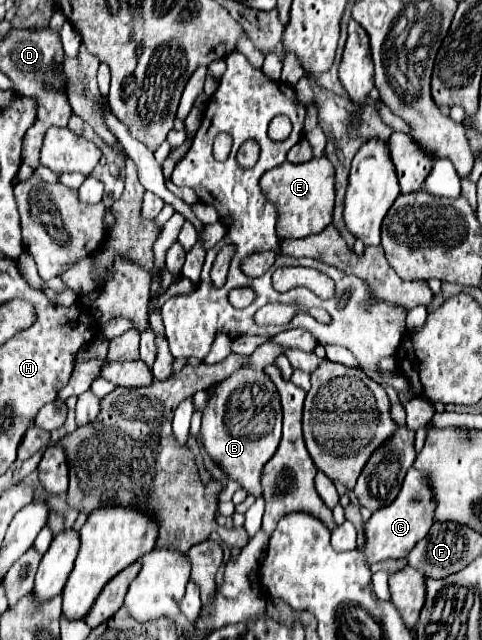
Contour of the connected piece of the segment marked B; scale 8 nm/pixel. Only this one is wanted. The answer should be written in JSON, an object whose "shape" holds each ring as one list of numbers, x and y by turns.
{"shape":[[244,367,240,371,236,371,236,375,224,379,218,389,216,395,210,399,204,417,202,417,202,443,206,453,210,455,210,459,222,469,222,473,234,481,238,481,250,495,260,497,260,475,262,475,262,467,266,465,266,461,274,455,278,443,280,443,280,435,282,435,282,407,280,407,280,397,278,391,274,387,274,383,268,379,268,375,264,371,256,371,252,367]]}

